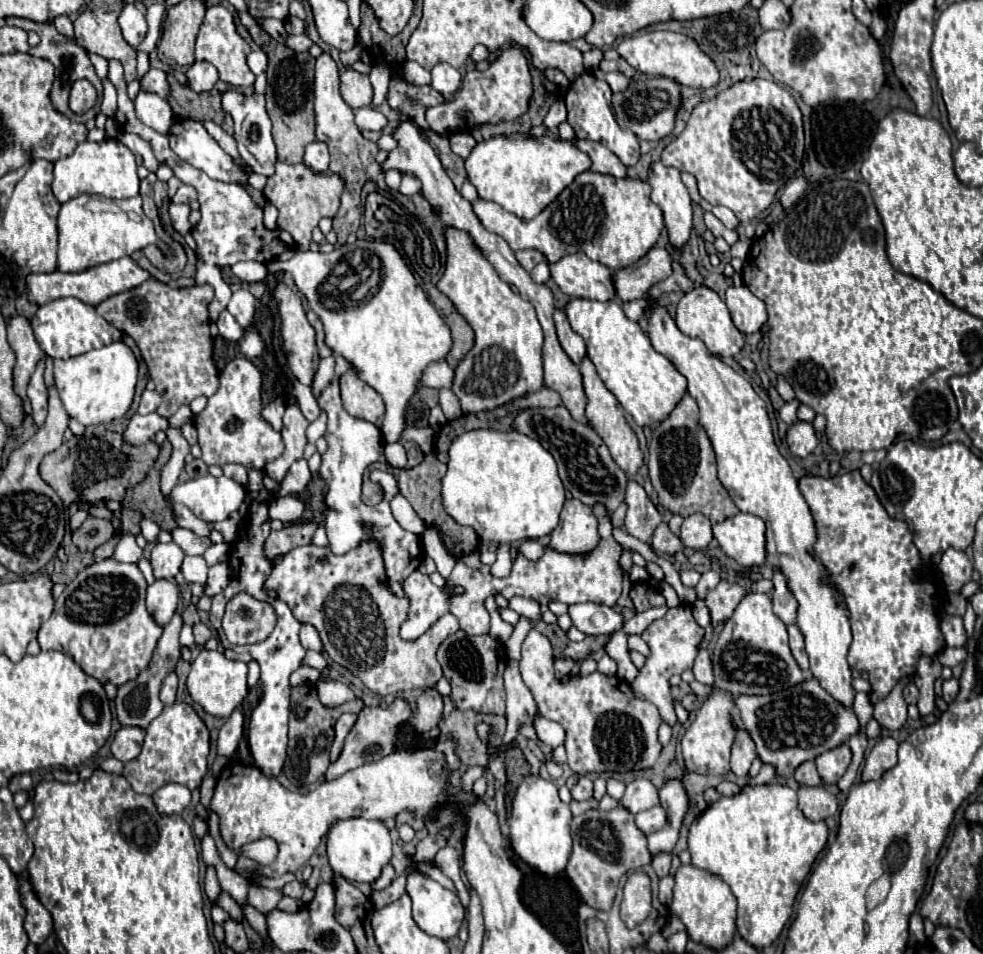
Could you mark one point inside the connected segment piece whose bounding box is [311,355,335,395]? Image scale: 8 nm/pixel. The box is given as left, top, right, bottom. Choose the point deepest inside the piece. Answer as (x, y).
(326, 372)

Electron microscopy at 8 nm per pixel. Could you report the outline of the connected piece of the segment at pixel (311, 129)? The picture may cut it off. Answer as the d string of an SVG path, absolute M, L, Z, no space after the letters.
M237 11L239 21L247 27L249 33L259 37L259 47L267 53L267 113L273 121L273 139L277 145L277 159L283 163L301 163L303 151L309 143L315 141L315 115L313 115L313 67L315 57L309 53L295 53L285 43L271 39L269 35L257 29L257 21L245 11Z

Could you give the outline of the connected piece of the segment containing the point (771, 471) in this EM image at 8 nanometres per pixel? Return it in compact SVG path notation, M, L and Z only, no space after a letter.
M661 307L651 311L649 337L653 349L665 355L689 383L689 393L699 405L701 425L707 431L707 437L713 443L717 455L721 485L729 491L739 511L757 515L767 525L767 561L773 569L785 575L787 585L799 603L797 627L805 635L809 673L835 701L851 709L855 689L851 685L853 675L847 663L847 651L851 645L849 609L845 605L843 593L833 583L829 583L829 571L815 553L815 521L799 491L799 483L793 477L789 463L773 441L765 401L753 391L745 377L709 353L701 339L683 335L669 313Z

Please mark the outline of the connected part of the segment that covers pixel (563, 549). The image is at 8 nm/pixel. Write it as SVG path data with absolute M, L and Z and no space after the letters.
M569 499L561 511L561 519L559 525L553 529L551 533L551 543L549 547L559 551L559 553L567 553L567 555L589 555L601 541L599 531L597 531L599 519L595 517L593 509L577 499Z

